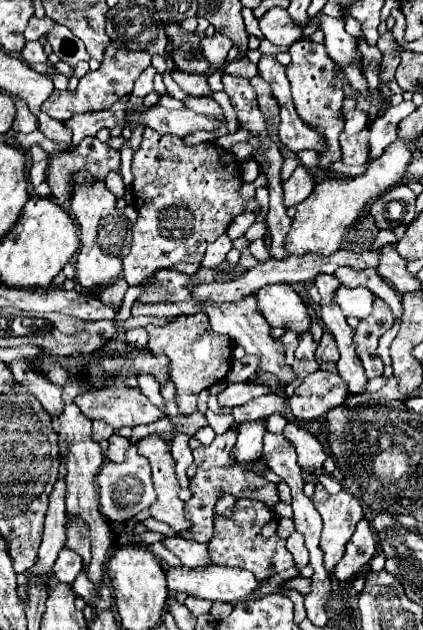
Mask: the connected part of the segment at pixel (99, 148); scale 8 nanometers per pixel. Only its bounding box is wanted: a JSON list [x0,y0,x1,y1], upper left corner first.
[46,136,120,210]

